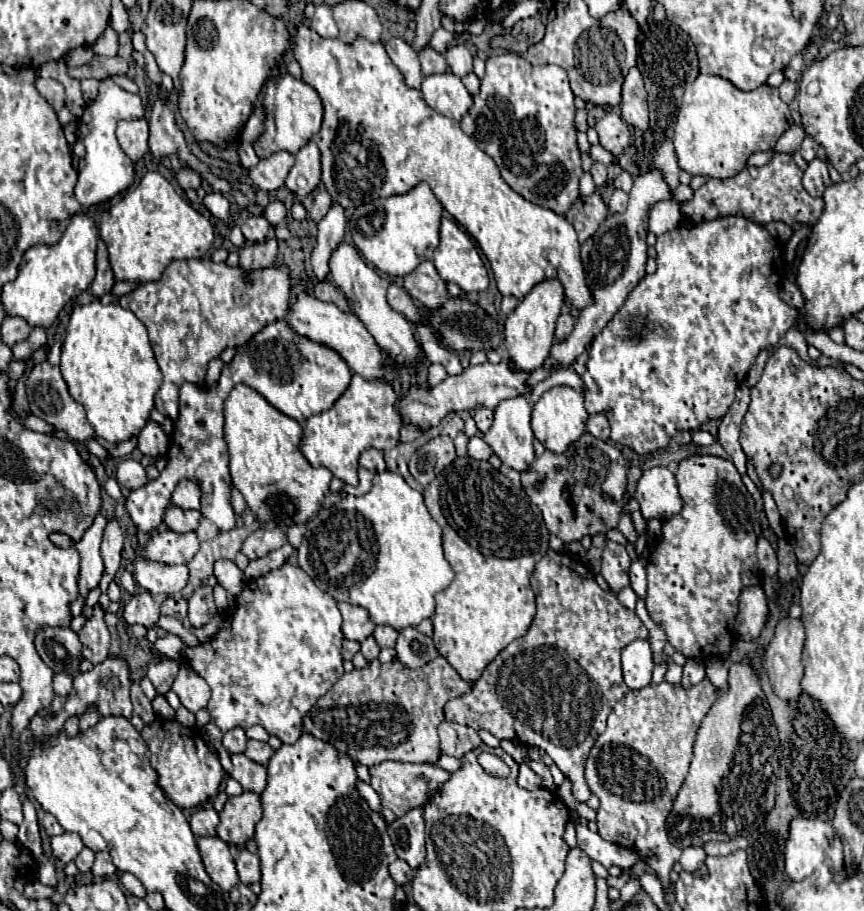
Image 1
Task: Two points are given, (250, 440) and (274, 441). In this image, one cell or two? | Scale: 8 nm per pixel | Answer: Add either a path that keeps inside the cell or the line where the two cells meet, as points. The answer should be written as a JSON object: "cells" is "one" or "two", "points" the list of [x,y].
{"cells":"one","points":[[254,448]]}

